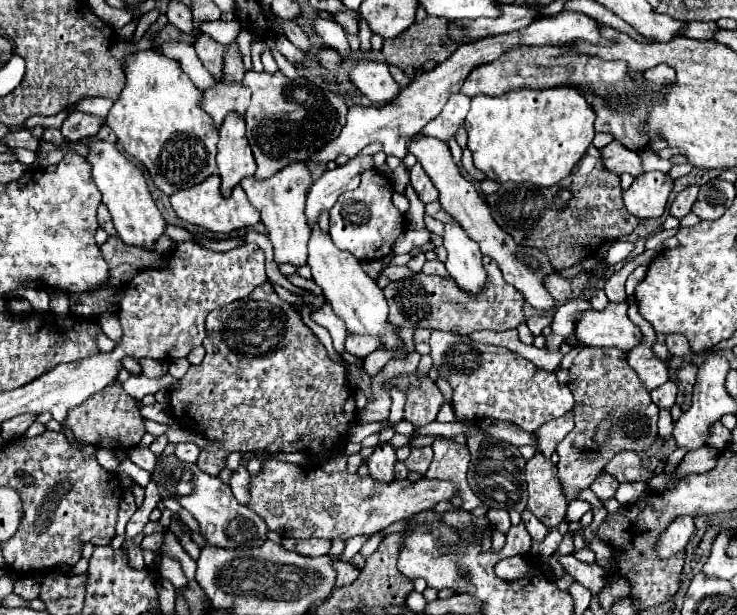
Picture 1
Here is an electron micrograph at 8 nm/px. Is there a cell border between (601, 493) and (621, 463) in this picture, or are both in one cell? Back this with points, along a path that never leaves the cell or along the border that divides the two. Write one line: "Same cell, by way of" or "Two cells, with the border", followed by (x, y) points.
Two cells, with the border (604, 471), (608, 472), (610, 475), (613, 475), (619, 481), (619, 484)

